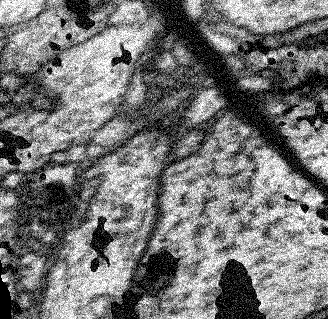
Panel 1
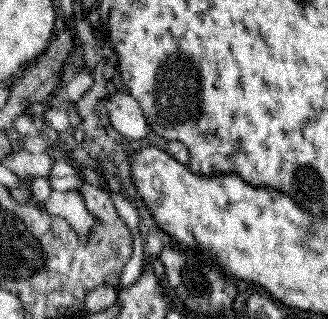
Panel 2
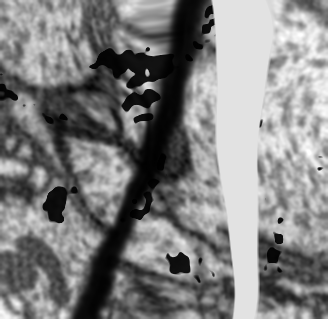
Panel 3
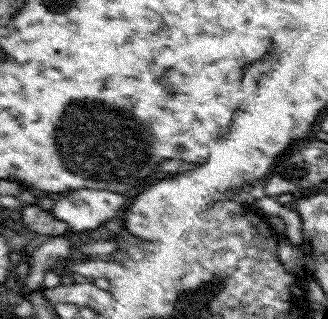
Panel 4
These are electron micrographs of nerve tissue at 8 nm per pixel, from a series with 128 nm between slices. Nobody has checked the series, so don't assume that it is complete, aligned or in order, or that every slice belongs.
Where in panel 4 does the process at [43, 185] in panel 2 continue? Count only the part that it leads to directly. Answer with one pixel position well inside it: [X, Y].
[87, 293]

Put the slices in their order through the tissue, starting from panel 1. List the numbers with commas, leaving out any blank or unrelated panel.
1, 2, 4, 3

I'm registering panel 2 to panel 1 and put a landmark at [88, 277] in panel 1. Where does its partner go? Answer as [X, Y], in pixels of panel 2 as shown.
[282, 253]

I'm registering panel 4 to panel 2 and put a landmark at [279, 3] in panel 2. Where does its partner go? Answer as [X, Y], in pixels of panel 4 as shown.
[57, 22]

